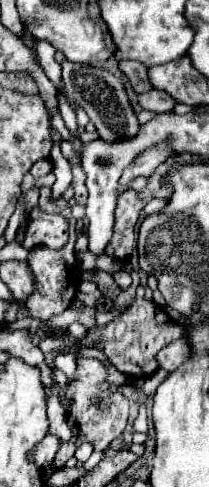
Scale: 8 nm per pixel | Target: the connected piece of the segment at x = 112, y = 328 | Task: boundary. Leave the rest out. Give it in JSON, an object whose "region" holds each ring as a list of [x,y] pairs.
{"region":[[[136,298],[136,302],[132,304],[132,308],[128,308],[124,314],[120,314],[118,318],[114,318],[112,322],[108,322],[106,326],[100,328],[90,328],[86,332],[86,340],[76,340],[70,350],[74,354],[74,358],[78,358],[78,346],[86,346],[86,348],[98,348],[104,352],[104,356],[108,358],[108,362],[112,366],[116,366],[118,372],[132,376],[132,378],[148,378],[156,368],[156,354],[158,350],[162,350],[166,344],[182,338],[184,330],[182,326],[178,326],[178,322],[170,320],[170,316],[164,310],[158,310],[158,306],[146,298]]]}

